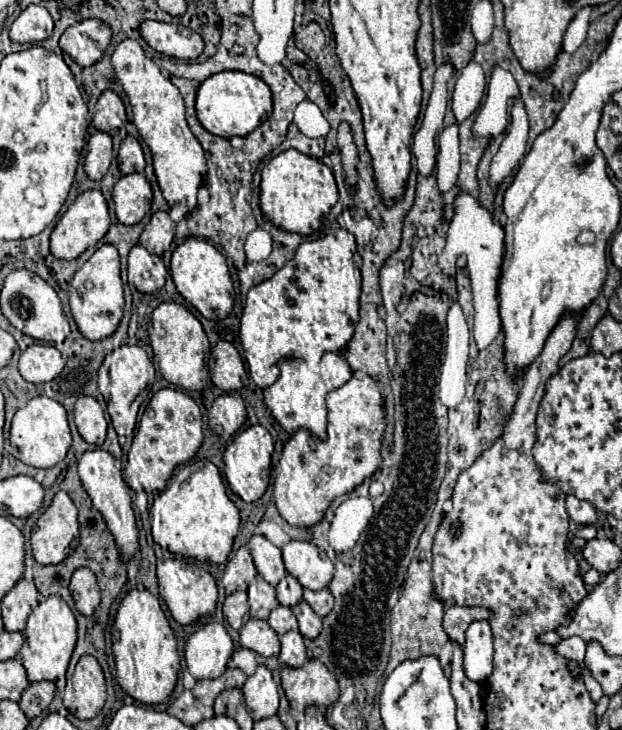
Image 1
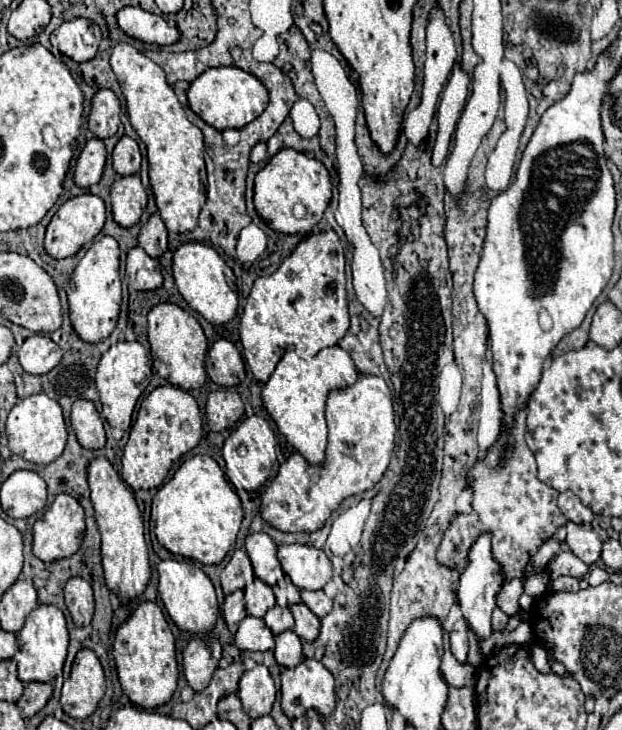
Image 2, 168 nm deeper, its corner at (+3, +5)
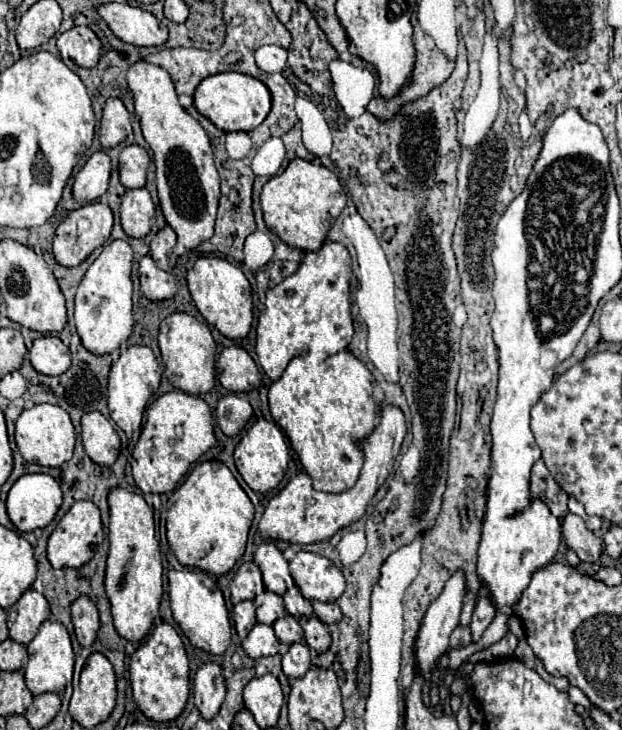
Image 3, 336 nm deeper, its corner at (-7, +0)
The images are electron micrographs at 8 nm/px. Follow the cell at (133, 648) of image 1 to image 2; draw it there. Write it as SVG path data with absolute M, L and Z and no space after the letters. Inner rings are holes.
M141 603L133 611L133 615L117 629L113 657L117 663L119 683L131 703L143 709L155 709L173 697L179 677L175 659L175 637L165 621L163 611L155 603Z

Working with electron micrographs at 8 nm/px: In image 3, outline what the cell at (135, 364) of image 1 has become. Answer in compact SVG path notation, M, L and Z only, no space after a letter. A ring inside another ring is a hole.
M129 346L121 352L119 360L113 362L109 372L109 414L125 434L131 434L141 426L145 406L155 388L159 388L161 372L163 368L149 346Z

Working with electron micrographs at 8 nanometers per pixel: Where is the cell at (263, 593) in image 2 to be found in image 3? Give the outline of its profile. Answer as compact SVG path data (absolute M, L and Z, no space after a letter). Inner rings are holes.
M269 590L259 592L259 596L255 596L253 604L257 608L257 622L261 622L261 624L273 624L279 616L287 614L285 606L283 606L283 598Z

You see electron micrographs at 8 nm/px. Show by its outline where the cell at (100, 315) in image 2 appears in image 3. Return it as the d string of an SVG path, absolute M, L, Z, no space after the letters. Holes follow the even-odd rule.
M125 240L109 242L99 258L89 266L75 294L75 326L83 346L93 354L109 354L125 342L133 330L133 308L131 308L131 268L133 252Z

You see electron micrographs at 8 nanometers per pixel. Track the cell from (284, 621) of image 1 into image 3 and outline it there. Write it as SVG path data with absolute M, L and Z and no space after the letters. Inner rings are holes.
M291 614L281 616L275 624L275 634L283 644L295 644L295 642L303 642L303 628L299 624L299 620Z

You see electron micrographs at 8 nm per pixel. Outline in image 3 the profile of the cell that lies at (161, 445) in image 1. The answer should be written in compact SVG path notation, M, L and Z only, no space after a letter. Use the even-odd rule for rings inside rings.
M181 390L159 396L147 408L147 422L133 450L133 478L145 494L167 494L177 488L189 466L215 444L211 408L199 398Z

